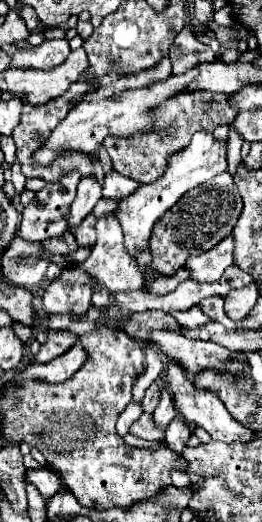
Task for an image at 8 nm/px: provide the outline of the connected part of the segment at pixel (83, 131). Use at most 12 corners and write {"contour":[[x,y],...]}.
{"contour":[[197,69],[121,99],[81,101],[33,153],[51,165],[91,153],[107,135],[149,129],[149,111],[181,93]]}

